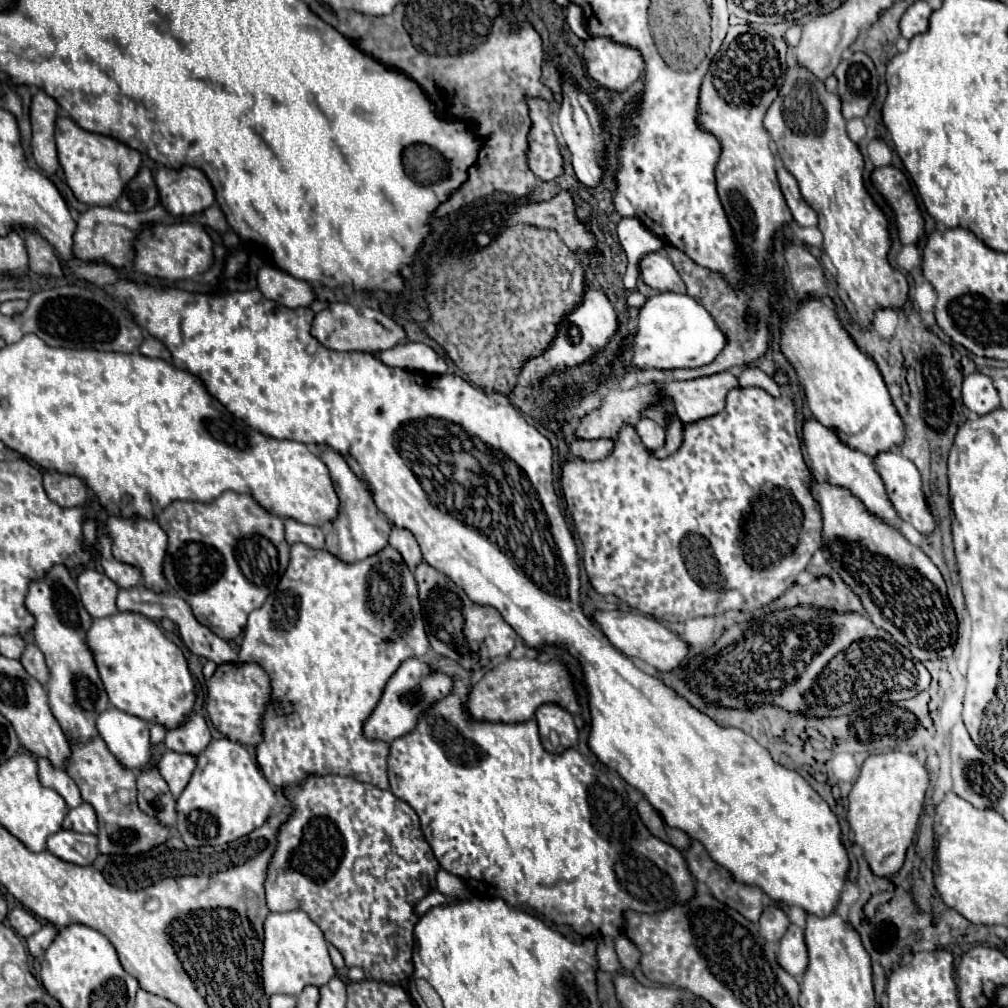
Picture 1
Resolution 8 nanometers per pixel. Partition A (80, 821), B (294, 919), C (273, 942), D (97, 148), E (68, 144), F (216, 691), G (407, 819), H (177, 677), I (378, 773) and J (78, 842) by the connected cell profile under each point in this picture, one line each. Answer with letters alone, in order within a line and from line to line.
A
B C
D E
F
G
H
I
J

